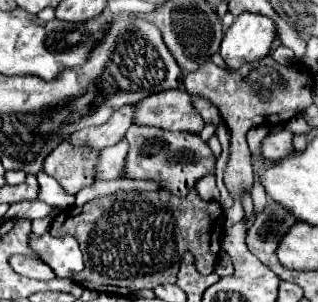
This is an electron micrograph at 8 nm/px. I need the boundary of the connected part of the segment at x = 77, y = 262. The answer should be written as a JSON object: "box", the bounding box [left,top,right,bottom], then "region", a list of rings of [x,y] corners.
{"box":[29,234,83,278],"region":[[[29,234],[29,248],[53,268],[57,278],[71,278],[71,274],[83,270],[83,254],[71,236],[53,238],[51,234]]]}

